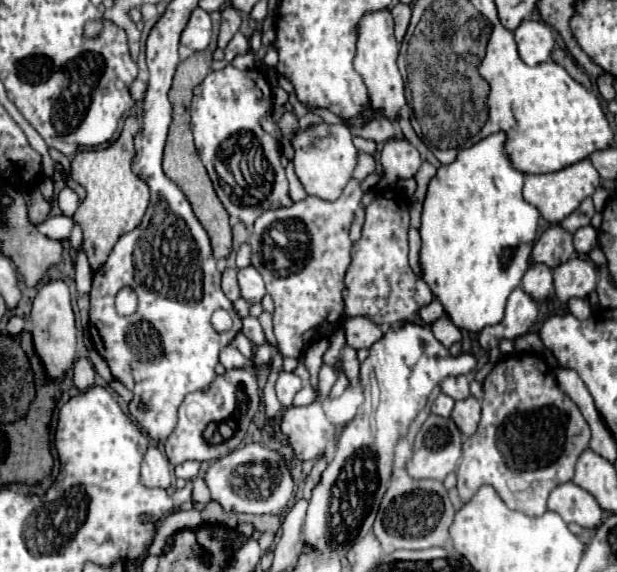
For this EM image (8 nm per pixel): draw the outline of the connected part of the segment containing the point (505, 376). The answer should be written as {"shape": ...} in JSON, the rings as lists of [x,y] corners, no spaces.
{"shape":[[[515,355],[503,359],[495,365],[495,369],[483,381],[485,397],[483,397],[483,415],[475,435],[465,439],[463,457],[457,469],[457,489],[463,503],[469,503],[475,491],[483,485],[495,487],[507,507],[515,511],[523,511],[525,515],[539,517],[547,511],[547,497],[551,489],[561,483],[571,481],[575,463],[579,455],[589,447],[591,431],[587,421],[583,419],[577,405],[557,387],[555,375],[547,369],[545,361],[533,355]]]}

